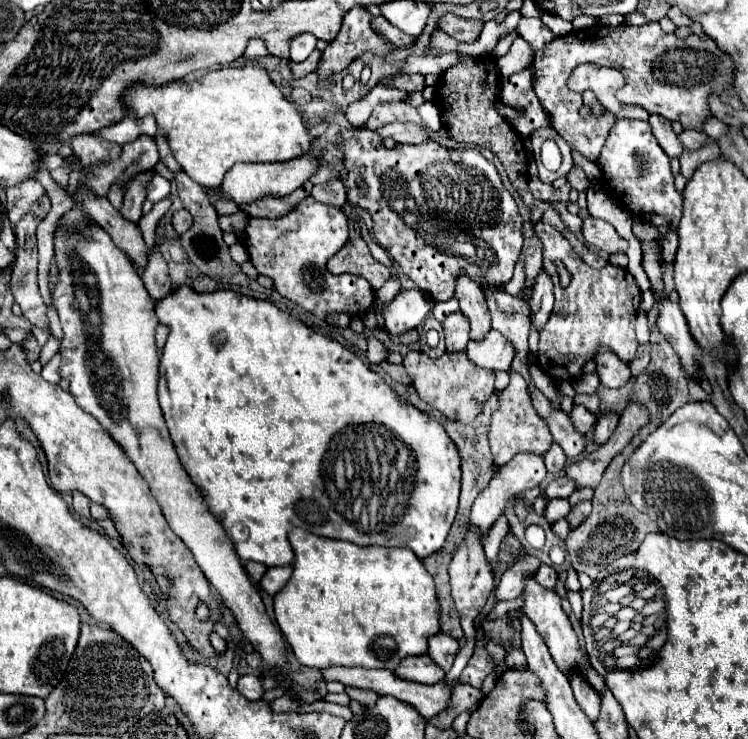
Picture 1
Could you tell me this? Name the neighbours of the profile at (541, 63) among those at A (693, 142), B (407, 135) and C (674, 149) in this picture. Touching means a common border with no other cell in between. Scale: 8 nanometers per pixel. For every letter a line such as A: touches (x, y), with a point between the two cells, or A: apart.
A: touches (693, 129)
B: apart
C: touches (661, 115)

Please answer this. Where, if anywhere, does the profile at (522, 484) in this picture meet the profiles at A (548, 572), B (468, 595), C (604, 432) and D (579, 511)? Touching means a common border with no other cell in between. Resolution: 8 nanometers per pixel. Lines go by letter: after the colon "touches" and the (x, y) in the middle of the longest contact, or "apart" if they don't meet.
A: apart
B: touches (475, 532)
C: apart
D: apart

